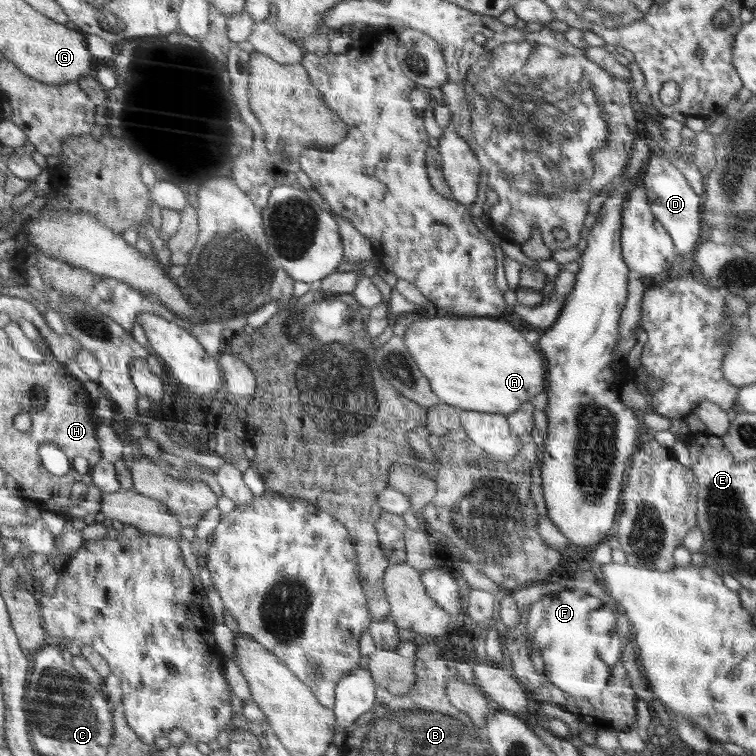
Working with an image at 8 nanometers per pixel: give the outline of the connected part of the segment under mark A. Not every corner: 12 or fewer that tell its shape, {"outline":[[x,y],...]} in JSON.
{"outline":[[413,317],[406,348],[440,402],[514,412],[549,387],[506,321]]}

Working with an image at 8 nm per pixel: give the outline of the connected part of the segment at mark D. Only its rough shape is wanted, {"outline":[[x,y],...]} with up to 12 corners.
{"outline":[[654,156],[643,186],[677,251],[699,245],[700,200],[668,159]]}

